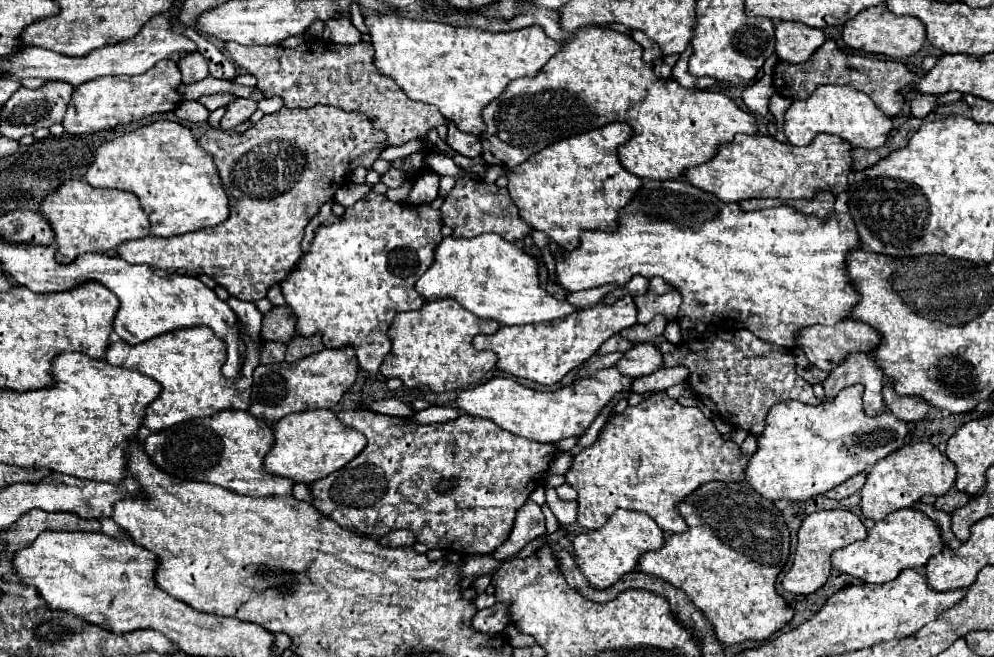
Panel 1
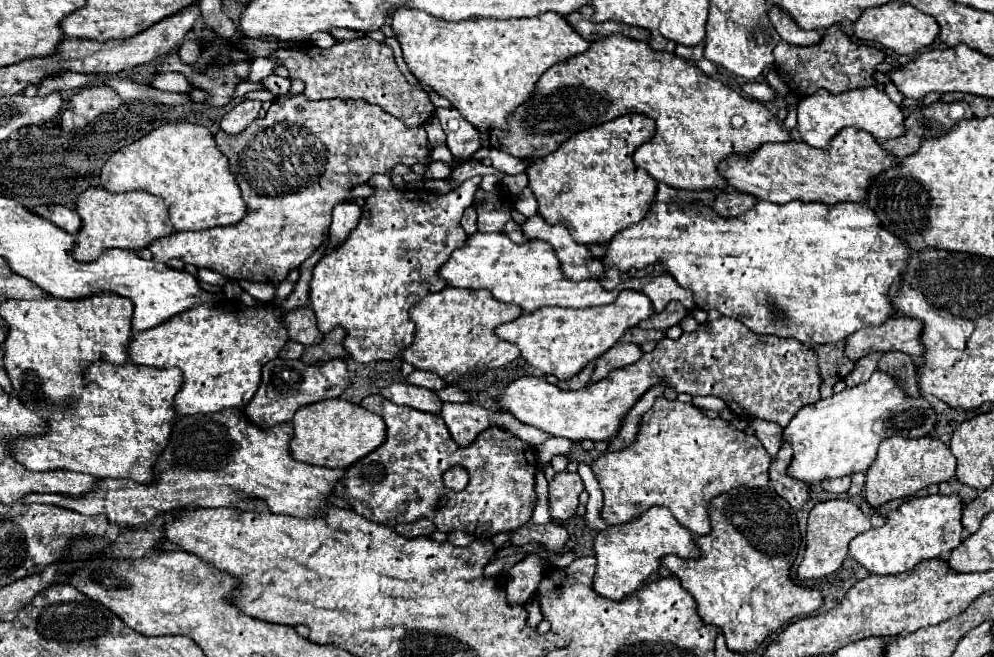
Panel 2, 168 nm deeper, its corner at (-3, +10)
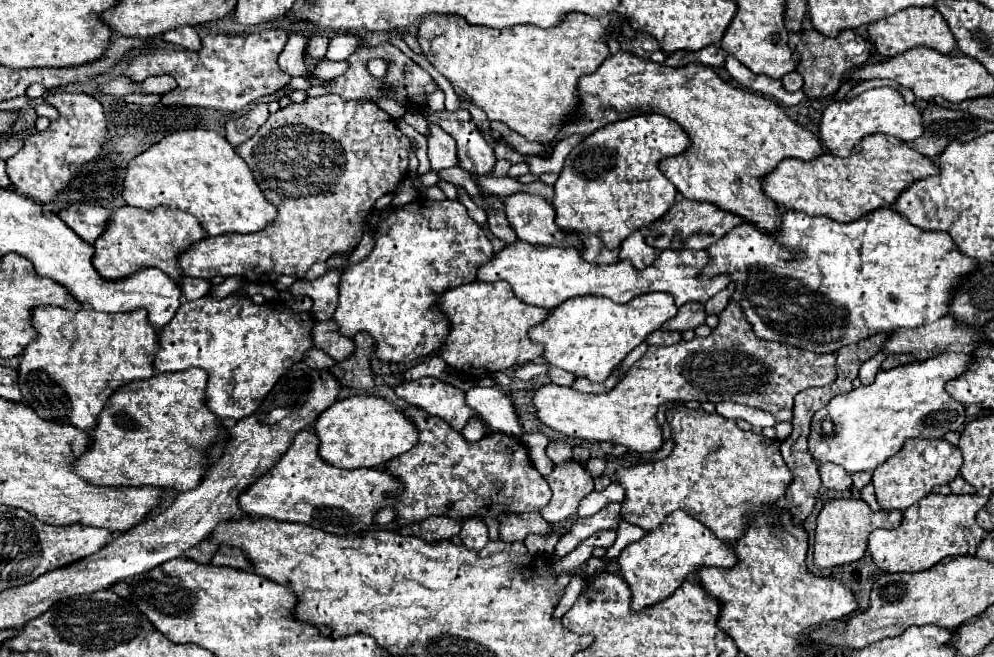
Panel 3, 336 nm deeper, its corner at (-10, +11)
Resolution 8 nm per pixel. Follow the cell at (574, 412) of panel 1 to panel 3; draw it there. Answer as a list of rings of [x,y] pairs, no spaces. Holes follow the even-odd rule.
[[[731,300],[727,308],[719,314],[719,320],[721,320],[719,326],[707,338],[693,338],[691,342],[681,340],[679,344],[673,344],[673,346],[649,346],[645,356],[639,358],[631,366],[627,376],[607,394],[581,394],[581,392],[575,392],[573,388],[555,386],[555,384],[547,384],[535,390],[533,402],[537,408],[539,420],[545,426],[569,438],[621,444],[621,446],[627,446],[629,450],[645,454],[645,452],[657,452],[663,446],[663,430],[657,422],[657,410],[667,402],[697,400],[697,402],[717,404],[727,400],[727,402],[737,402],[759,410],[767,410],[775,416],[777,422],[791,422],[795,394],[811,386],[827,386],[835,380],[835,354],[815,354],[815,352],[795,348],[791,344],[759,340],[737,302]]]

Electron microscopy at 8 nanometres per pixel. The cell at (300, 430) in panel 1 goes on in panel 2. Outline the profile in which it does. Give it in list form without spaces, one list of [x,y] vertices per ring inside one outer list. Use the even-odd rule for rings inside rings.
[[[326,399],[304,405],[292,419],[294,437],[290,441],[290,455],[308,465],[322,465],[330,469],[346,469],[356,459],[368,455],[384,441],[384,421],[360,405],[344,399]]]

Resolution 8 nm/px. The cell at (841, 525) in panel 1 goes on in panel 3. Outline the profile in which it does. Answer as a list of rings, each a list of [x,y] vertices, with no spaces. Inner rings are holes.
[[[861,498],[859,500],[829,500],[817,516],[817,536],[815,536],[815,564],[819,568],[841,566],[847,562],[861,560],[867,550],[867,538],[877,528],[895,528],[891,512],[873,512]]]

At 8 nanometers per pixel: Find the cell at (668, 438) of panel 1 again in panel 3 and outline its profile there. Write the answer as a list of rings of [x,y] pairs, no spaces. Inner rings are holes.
[[[678,406],[671,409],[667,416],[671,422],[672,438],[675,440],[675,448],[671,456],[659,462],[621,468],[617,472],[617,480],[627,494],[621,504],[623,520],[649,532],[659,528],[673,510],[685,510],[687,514],[701,520],[707,528],[711,528],[717,534],[717,538],[721,538],[723,542],[739,540],[745,534],[743,530],[747,528],[749,522],[747,512],[757,514],[759,508],[767,504],[775,504],[781,496],[785,496],[787,486],[793,482],[793,474],[789,472],[779,452],[779,442],[773,438],[765,438],[763,434],[743,432],[737,428],[733,420],[727,420],[719,414],[703,412],[701,408],[691,410]]]

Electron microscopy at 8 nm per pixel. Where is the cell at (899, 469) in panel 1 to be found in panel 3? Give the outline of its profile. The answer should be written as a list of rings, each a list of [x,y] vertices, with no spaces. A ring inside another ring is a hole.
[[[911,438],[903,444],[903,450],[895,456],[887,458],[879,468],[873,472],[873,486],[877,502],[883,510],[907,510],[911,504],[919,502],[923,496],[927,496],[933,486],[949,484],[961,468],[961,452],[957,446],[949,444],[947,440],[923,440],[923,438]]]

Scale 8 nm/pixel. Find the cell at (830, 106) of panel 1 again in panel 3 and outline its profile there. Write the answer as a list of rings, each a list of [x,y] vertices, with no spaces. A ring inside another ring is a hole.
[[[873,88],[863,92],[861,96],[853,98],[853,100],[843,100],[843,102],[833,102],[825,108],[823,118],[821,118],[821,142],[823,146],[835,154],[835,156],[849,156],[853,152],[853,148],[871,134],[891,134],[903,142],[911,142],[917,140],[919,136],[923,136],[925,128],[923,128],[923,120],[921,120],[921,112],[915,104],[907,104],[903,100],[903,96],[895,90],[895,88]]]

